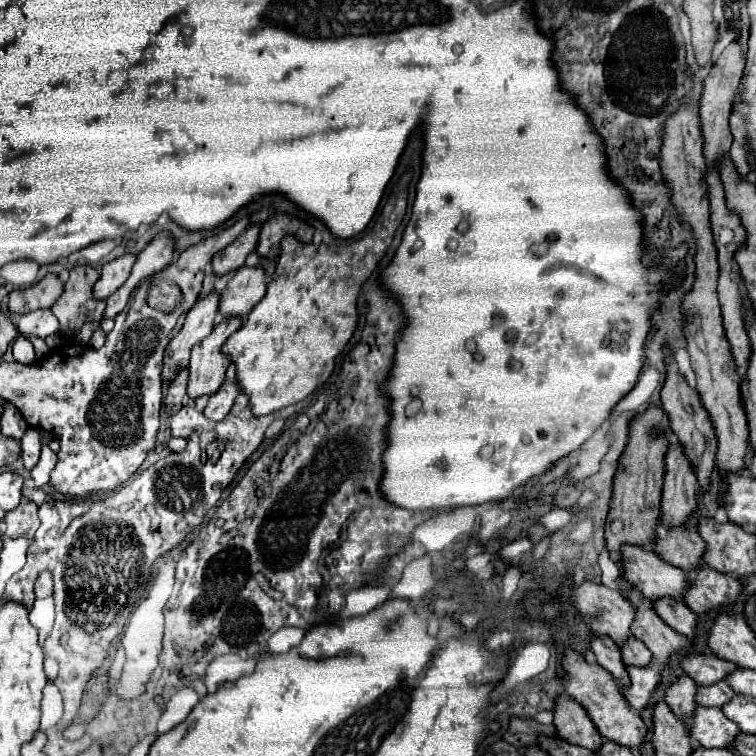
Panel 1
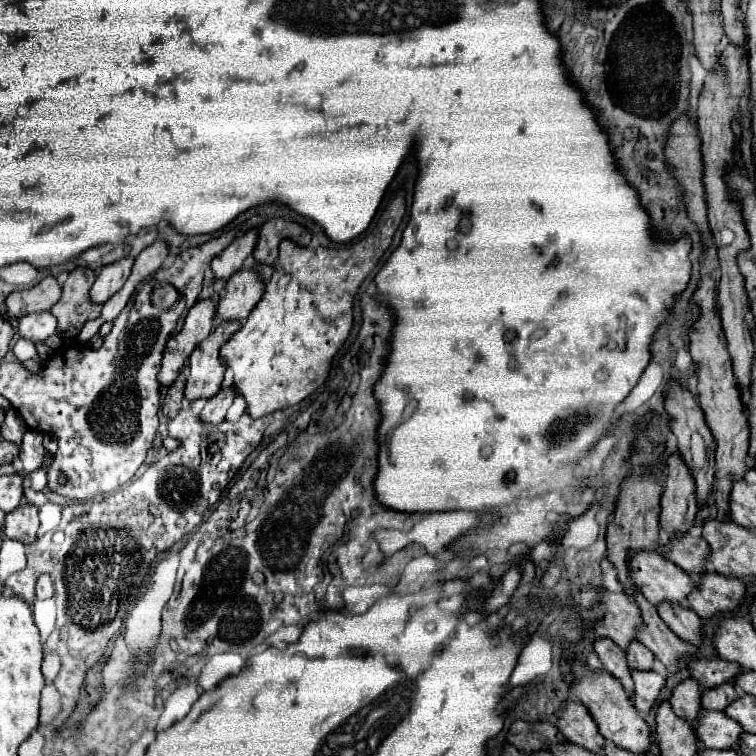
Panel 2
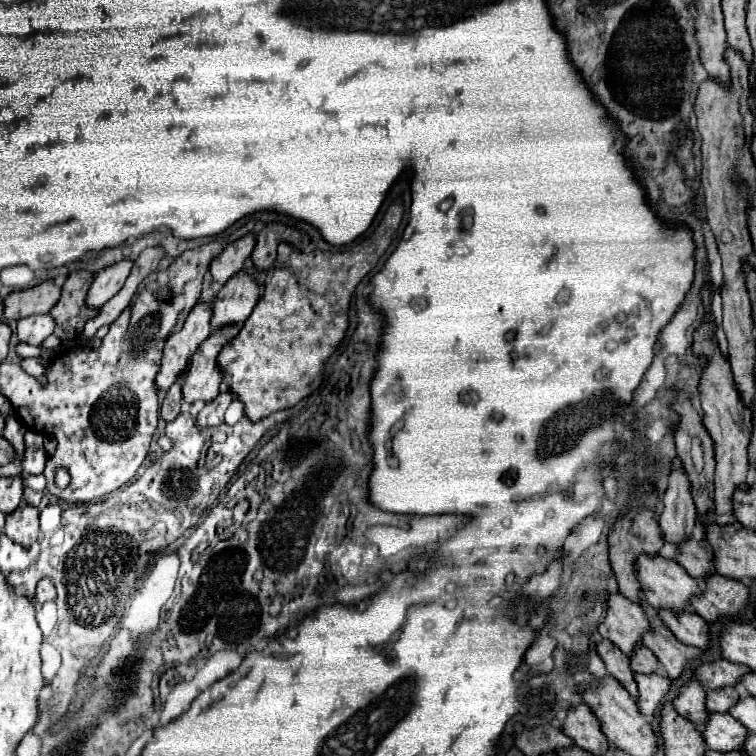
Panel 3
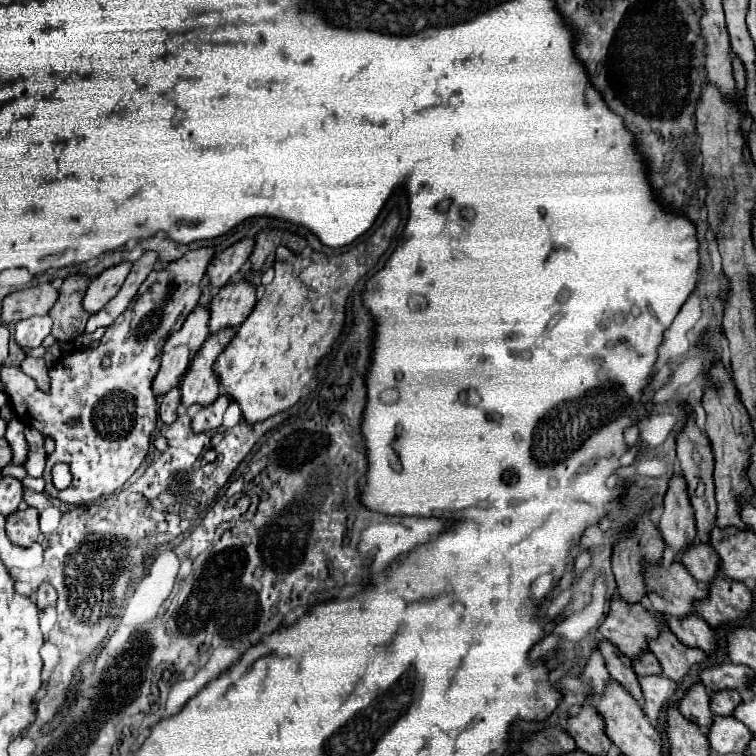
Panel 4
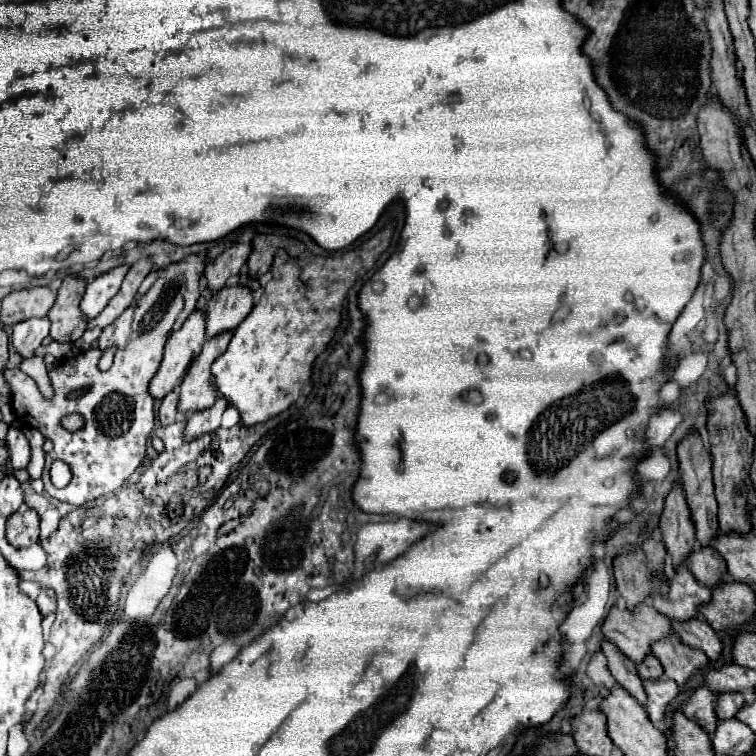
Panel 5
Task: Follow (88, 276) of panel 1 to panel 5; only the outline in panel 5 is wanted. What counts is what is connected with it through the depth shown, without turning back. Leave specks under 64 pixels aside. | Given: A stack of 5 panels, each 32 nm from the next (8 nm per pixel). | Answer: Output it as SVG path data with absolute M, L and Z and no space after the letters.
M66 276L58 288L58 298L48 312L52 322L50 336L56 342L76 342L86 330L84 312L80 312L80 300L86 290L86 280Z

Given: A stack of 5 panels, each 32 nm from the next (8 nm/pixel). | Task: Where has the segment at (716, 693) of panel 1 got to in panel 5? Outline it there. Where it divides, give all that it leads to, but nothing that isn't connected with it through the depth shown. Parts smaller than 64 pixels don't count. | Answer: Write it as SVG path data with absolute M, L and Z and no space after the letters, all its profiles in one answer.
M722 692L716 698L716 716L724 718L734 718L734 714L744 706L744 698L740 692Z

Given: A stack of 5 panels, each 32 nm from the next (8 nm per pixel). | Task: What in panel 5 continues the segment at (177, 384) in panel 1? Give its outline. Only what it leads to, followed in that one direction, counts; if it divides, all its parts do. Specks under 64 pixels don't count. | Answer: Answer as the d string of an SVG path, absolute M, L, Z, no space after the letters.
M174 390L172 394L162 398L162 404L158 410L158 420L162 422L162 426L168 426L168 424L176 422L176 414L178 414L178 390Z

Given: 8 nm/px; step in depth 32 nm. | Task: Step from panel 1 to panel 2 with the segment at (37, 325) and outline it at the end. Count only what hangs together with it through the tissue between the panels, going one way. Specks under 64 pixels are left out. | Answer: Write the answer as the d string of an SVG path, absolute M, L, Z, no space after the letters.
M34 312L18 320L18 334L22 338L38 342L52 336L56 332L56 326L58 322L50 312Z

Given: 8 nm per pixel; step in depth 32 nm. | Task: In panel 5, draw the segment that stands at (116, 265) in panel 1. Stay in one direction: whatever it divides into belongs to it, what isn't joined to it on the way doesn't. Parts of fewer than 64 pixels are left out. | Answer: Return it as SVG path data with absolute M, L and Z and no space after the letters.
M120 264L120 266L116 266L116 268L108 270L108 272L100 274L98 278L94 278L88 284L86 294L84 294L82 302L80 302L80 308L88 318L98 316L104 310L104 306L110 302L110 298L116 296L116 292L120 290L122 280L128 274L128 270L130 270L128 264Z

